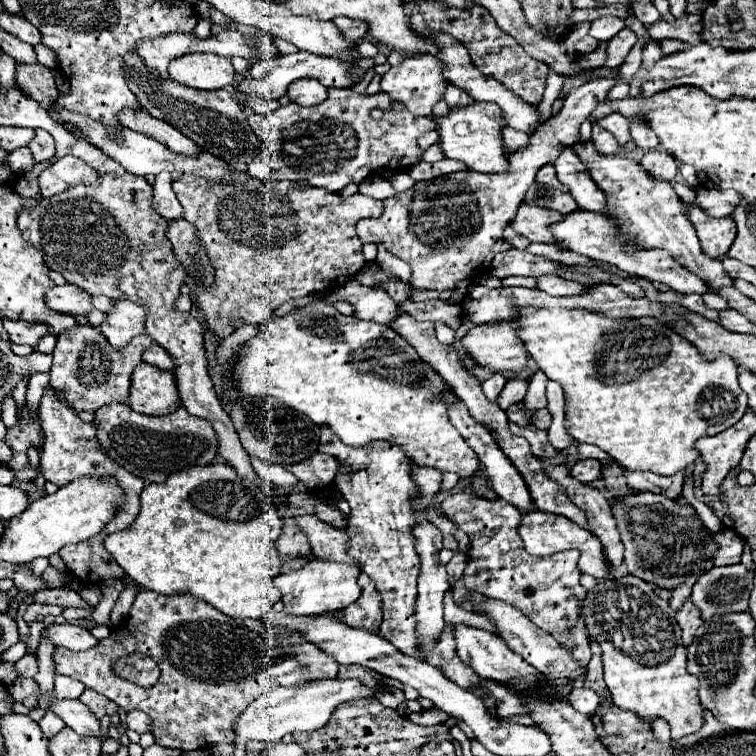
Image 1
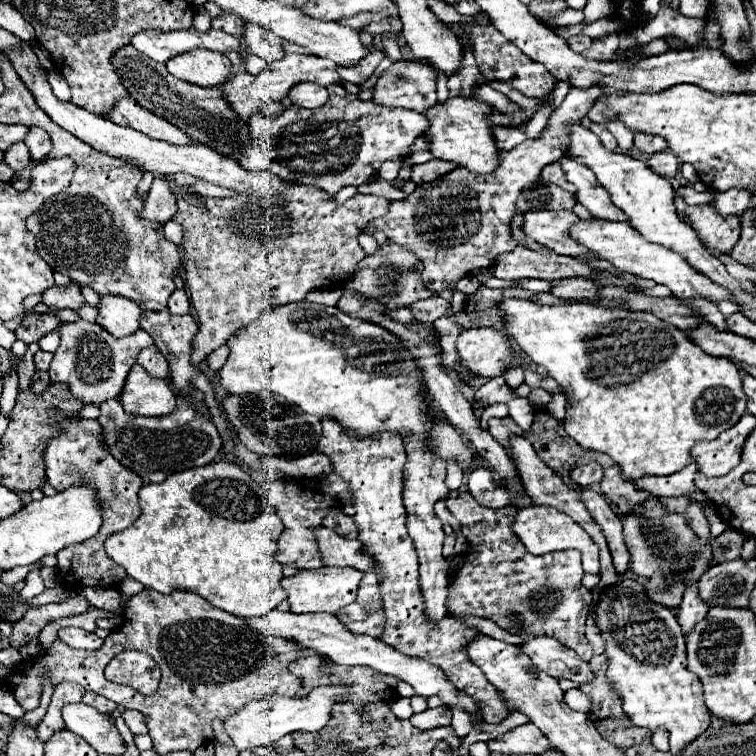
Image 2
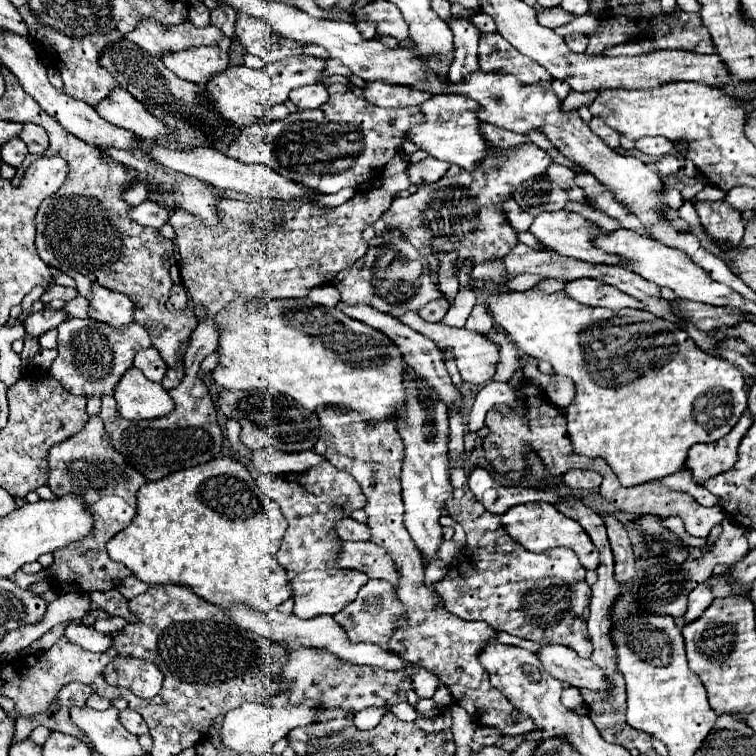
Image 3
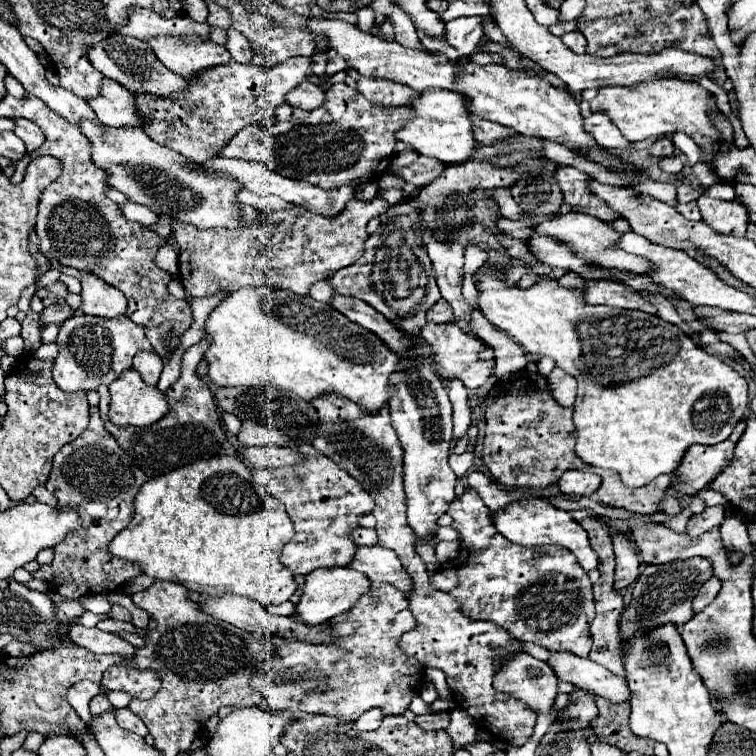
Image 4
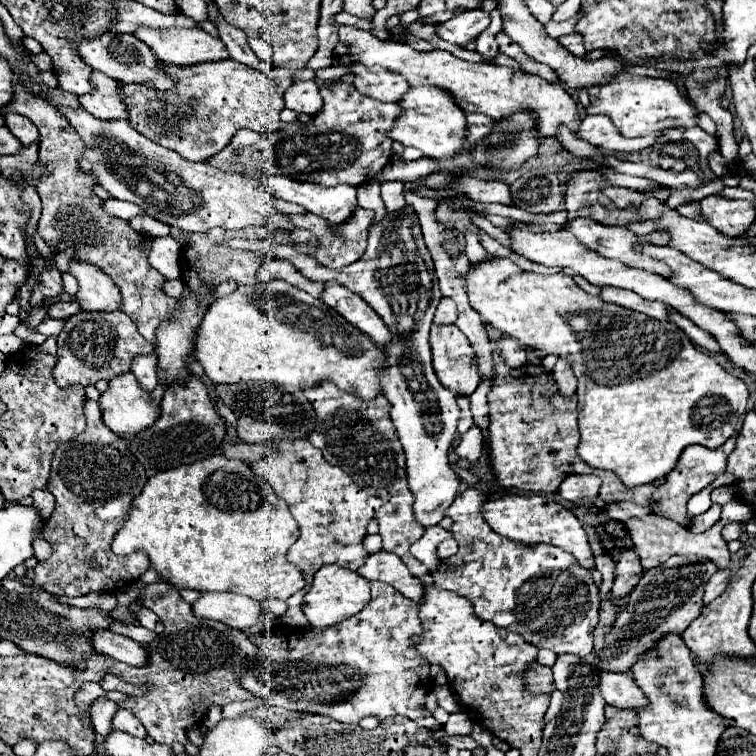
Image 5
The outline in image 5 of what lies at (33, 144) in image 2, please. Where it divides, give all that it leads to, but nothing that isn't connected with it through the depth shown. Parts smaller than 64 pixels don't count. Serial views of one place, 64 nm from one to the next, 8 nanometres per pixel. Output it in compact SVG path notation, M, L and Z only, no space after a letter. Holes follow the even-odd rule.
M10 112L10 114L4 116L4 118L8 118L8 126L6 126L6 128L8 128L24 146L30 146L30 144L34 144L34 142L40 140L38 128L36 128L28 118L24 118L24 116L20 116L20 114L14 114L14 112Z

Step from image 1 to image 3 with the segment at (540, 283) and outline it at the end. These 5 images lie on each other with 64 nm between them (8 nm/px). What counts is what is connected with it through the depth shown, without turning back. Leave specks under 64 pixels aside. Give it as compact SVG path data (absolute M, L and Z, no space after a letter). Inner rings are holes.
M578 278L570 280L564 286L566 296L572 296L576 302L586 304L586 306L602 306L602 308L642 308L642 302L616 290L610 284L592 280L592 278Z

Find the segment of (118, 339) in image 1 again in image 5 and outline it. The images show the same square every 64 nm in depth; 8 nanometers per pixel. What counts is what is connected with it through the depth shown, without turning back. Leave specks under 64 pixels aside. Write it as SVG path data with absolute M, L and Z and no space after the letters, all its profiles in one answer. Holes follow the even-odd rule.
M72 260L68 272L70 272L70 274L78 280L78 284L80 284L80 290L78 290L78 294L76 294L76 300L80 302L82 310L86 310L86 312L114 312L114 310L120 310L120 308L122 308L122 294L120 294L120 290L118 290L116 284L114 284L104 272L100 272L96 266L84 264L84 262L80 262L80 260Z

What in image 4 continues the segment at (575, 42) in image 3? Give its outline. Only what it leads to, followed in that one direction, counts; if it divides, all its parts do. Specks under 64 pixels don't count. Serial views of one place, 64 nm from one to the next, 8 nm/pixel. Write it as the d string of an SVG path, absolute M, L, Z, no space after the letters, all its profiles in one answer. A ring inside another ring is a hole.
M578 30L564 34L564 36L562 36L562 42L564 42L572 52L576 52L576 54L584 54L584 50L586 50L586 40L584 40L582 32L578 32Z

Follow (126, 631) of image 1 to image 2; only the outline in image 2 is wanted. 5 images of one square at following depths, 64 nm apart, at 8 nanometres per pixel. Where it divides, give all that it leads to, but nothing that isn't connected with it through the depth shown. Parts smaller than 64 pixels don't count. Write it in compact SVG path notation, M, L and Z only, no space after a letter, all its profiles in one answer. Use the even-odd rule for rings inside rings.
M142 590L140 594L132 596L132 600L126 604L124 610L124 622L122 626L118 626L116 630L110 632L110 636L104 640L102 648L98 650L72 650L68 648L64 642L56 640L52 644L52 652L48 652L48 656L44 658L44 666L40 668L38 660L30 660L26 662L24 670L22 664L16 666L12 670L10 676L10 686L12 692L18 700L18 704L24 710L34 710L40 704L40 672L48 672L48 676L52 676L52 682L58 684L62 680L72 680L72 682L80 682L86 690L94 690L100 696L106 698L114 698L114 702L122 704L124 708L134 708L140 710L146 716L146 722L150 724L150 736L154 742L154 750L158 754L166 754L172 750L190 750L194 752L198 746L210 744L214 740L214 728L212 722L218 720L226 720L228 716L232 716L236 710L242 710L250 700L256 698L268 698L272 692L282 692L282 694L296 694L300 690L300 678L294 676L288 666L298 660L308 648L300 646L294 640L288 638L270 638L264 636L262 632L256 632L252 626L248 626L248 622L244 618L232 616L228 612L222 612L220 608L212 606L210 602L206 602L204 598L192 594L192 592L172 592L172 594L160 594L156 590ZM122 650L140 650L140 652L148 652L156 664L162 670L162 678L160 678L160 686L156 690L156 694L140 694L138 690L124 686L124 684L114 684L110 680L104 678L104 668L108 666L108 662Z

